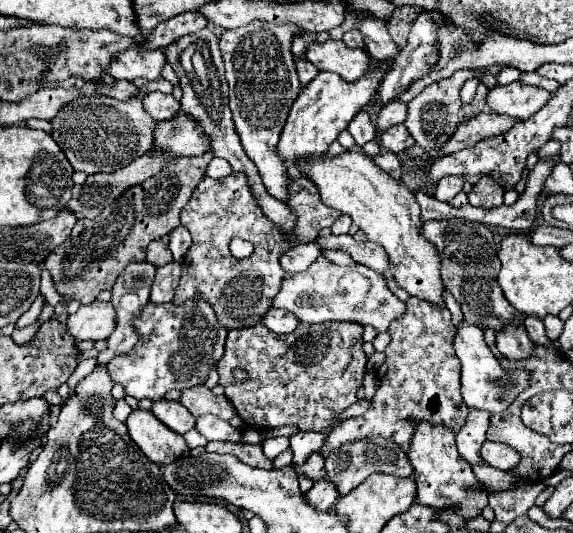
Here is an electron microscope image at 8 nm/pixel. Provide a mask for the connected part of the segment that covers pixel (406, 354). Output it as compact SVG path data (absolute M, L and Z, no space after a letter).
M419 298L407 300L407 312L391 324L391 344L385 350L385 364L379 368L379 390L375 394L373 406L357 418L341 422L329 436L321 454L325 456L331 448L339 448L341 444L367 436L387 436L393 438L403 450L413 436L413 428L417 422L445 424L453 430L459 430L459 424L467 418L467 404L459 392L459 372L461 364L453 350L455 324L451 322L451 314L445 306L435 306Z

